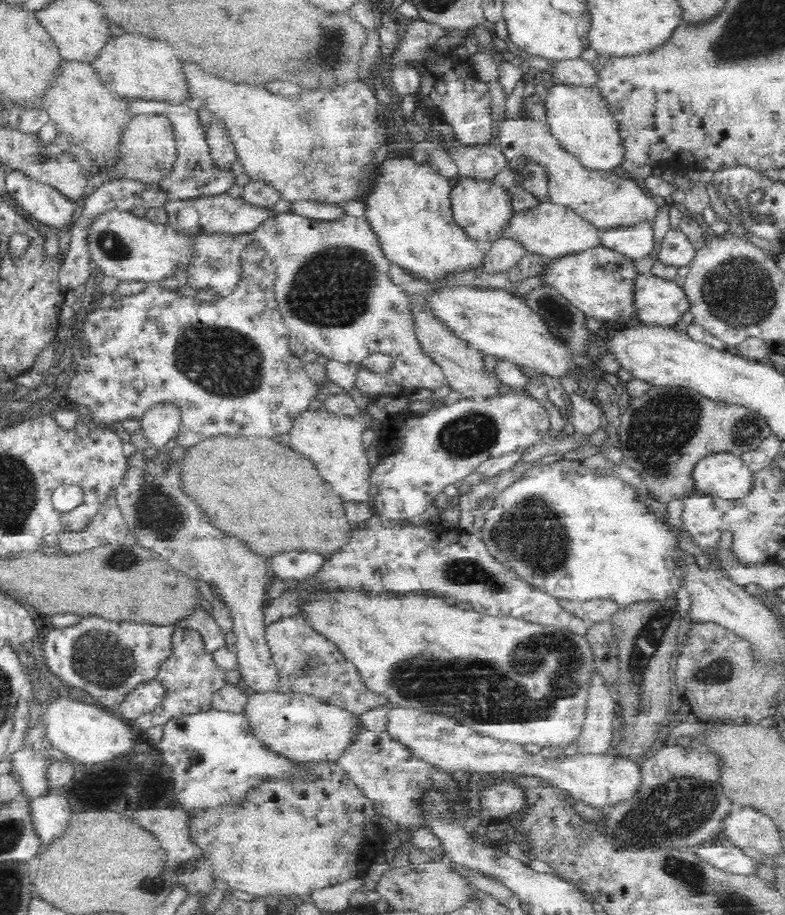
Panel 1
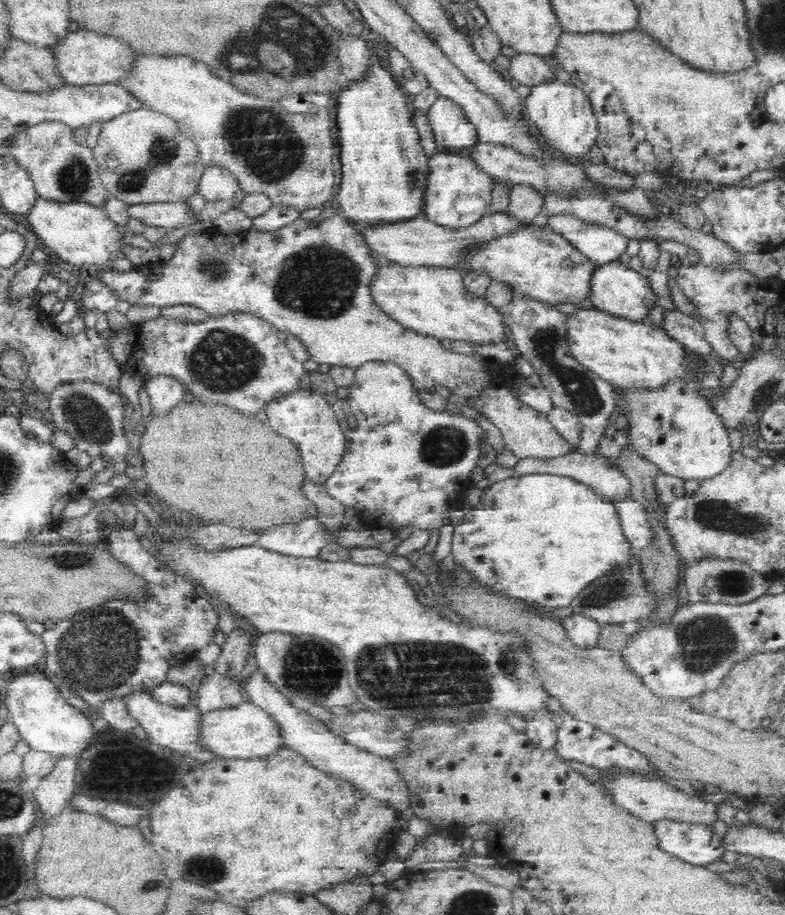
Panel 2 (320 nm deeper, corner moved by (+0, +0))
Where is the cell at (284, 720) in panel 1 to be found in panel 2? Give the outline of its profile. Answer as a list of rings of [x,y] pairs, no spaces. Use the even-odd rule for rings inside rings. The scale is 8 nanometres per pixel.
[[[247,699],[238,706],[204,714],[200,741],[226,759],[266,758],[287,748],[283,731],[275,718],[272,718],[267,710]]]

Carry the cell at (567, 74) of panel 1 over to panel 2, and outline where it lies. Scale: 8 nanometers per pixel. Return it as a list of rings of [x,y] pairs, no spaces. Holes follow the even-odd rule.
[[[520,53],[510,57],[509,68],[505,74],[514,78],[518,83],[529,87],[542,82],[558,81],[558,74],[550,66],[550,62],[543,60],[536,54]]]

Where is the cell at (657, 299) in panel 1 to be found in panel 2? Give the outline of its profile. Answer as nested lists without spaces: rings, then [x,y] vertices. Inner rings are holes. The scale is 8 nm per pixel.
[[[614,261],[600,265],[592,276],[592,296],[589,306],[617,317],[643,322],[654,310],[658,297],[644,275],[627,264]]]

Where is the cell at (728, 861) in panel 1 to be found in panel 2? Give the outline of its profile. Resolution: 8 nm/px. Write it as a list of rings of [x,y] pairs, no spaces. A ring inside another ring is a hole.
[[[671,820],[653,823],[660,848],[677,858],[697,866],[721,861],[726,854],[723,838],[705,824],[682,824]]]

